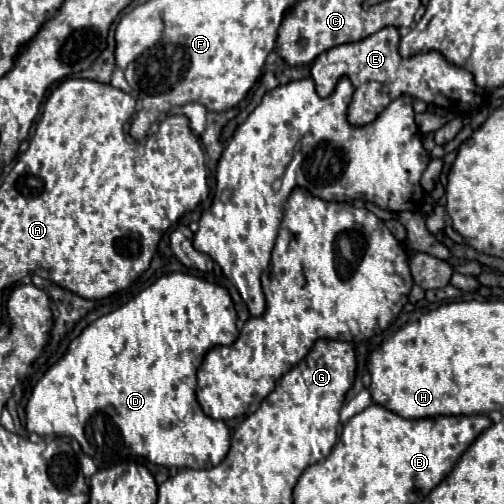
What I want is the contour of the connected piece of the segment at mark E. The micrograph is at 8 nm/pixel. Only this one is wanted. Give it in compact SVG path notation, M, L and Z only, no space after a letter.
M386 26L382 30L378 30L376 34L372 36L366 36L364 40L360 42L352 42L352 44L340 44L340 46L334 46L326 52L322 52L310 66L310 76L316 84L316 92L318 96L328 96L330 94L330 88L342 78L342 76L348 76L350 82L354 84L354 98L352 98L352 106L348 108L348 120L350 124L354 126L364 126L364 124L370 124L392 100L399 98L403 94L410 94L414 98L420 98L428 104L436 105L438 107L450 106L450 111L454 112L470 112L478 106L482 106L484 102L484 90L476 86L472 74L464 68L458 68L458 66L452 66L440 52L432 50L432 52L426 52L426 54L416 54L416 56L410 56L410 58L400 58L398 54L398 40L400 40L400 34L394 26Z

